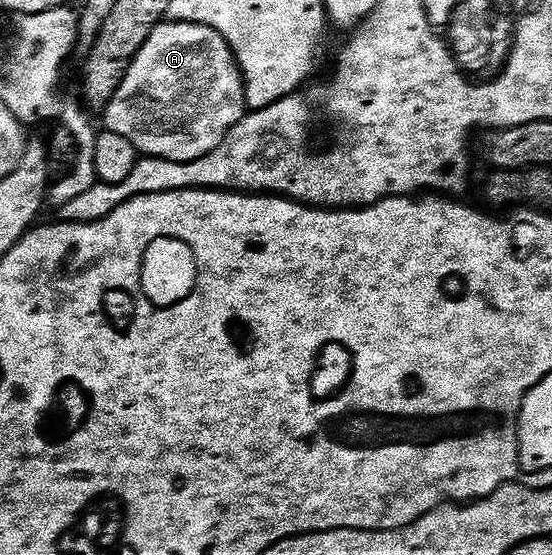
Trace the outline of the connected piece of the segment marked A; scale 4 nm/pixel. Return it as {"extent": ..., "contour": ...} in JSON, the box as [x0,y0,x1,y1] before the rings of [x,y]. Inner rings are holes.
{"extent":[104,20,247,163],"contour":[[[162,20],[161,24],[155,27],[155,31],[151,31],[147,43],[143,43],[143,47],[135,55],[135,59],[131,63],[131,67],[119,87],[119,91],[115,91],[115,99],[111,99],[111,103],[104,109],[104,128],[115,135],[123,135],[123,139],[131,139],[131,143],[137,148],[138,154],[147,157],[158,157],[159,159],[174,161],[175,163],[187,163],[188,161],[199,159],[203,155],[215,151],[215,147],[219,147],[219,143],[223,143],[223,139],[231,131],[231,127],[235,127],[235,123],[239,123],[245,118],[247,112],[245,103],[245,74],[242,66],[239,67],[237,65],[240,65],[239,58],[233,54],[231,47],[223,39],[223,35],[219,35],[219,31],[194,21]]]}

